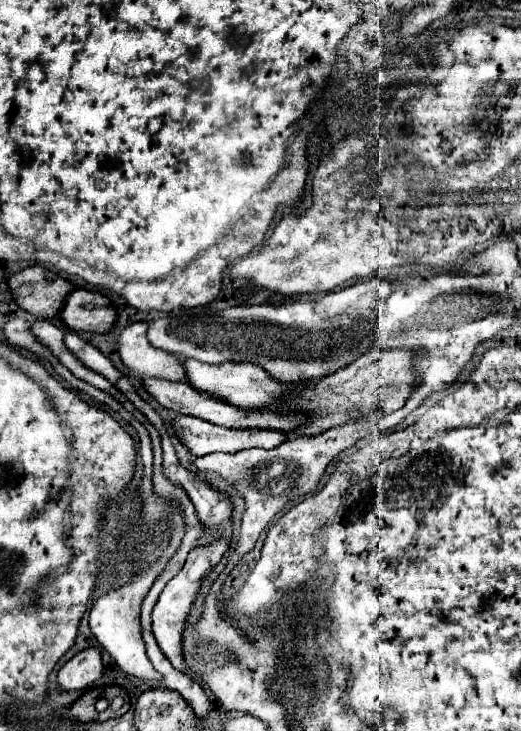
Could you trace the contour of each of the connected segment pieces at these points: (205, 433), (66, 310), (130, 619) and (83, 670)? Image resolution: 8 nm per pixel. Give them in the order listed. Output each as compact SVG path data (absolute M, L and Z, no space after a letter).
M178 414L174 420L178 438L190 448L194 456L206 456L212 452L238 452L244 448L276 448L288 440L276 430L232 430L220 428L206 420Z
M74 290L68 296L60 316L72 330L108 334L110 328L116 324L118 314L116 306L104 294Z
M150 568L144 570L142 574L132 578L126 586L112 590L106 596L98 598L90 612L90 628L92 628L92 634L96 636L96 640L100 642L100 646L116 660L116 664L126 674L136 676L148 684L160 682L160 674L152 668L152 662L146 656L146 648L144 648L144 640L142 640L142 632L140 632L140 604L142 604L144 596L148 594L148 590L152 588L156 576L160 576L158 570L150 570Z
M86 648L64 664L58 672L58 684L62 690L86 690L102 676L102 656L98 648Z

